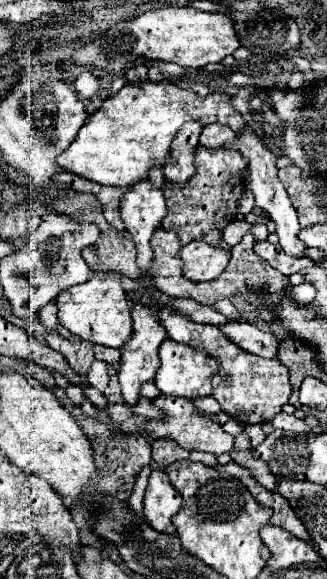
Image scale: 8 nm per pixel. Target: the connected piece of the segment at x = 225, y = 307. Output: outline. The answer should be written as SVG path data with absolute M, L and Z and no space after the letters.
M228 299L219 301L218 305L215 305L215 309L221 311L225 317L232 317L240 322L243 321L243 317L241 317L241 315L239 315L239 311L237 311L237 307L235 307Z

